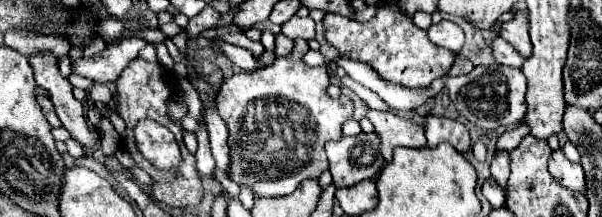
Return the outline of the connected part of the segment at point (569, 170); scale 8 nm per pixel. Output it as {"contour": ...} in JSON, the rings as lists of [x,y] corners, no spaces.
{"contour":[[[562,151],[552,153],[552,157],[548,161],[548,169],[560,185],[564,185],[568,189],[574,189],[574,191],[580,191],[580,193],[586,193],[586,181],[584,181],[582,167],[566,161]]]}

